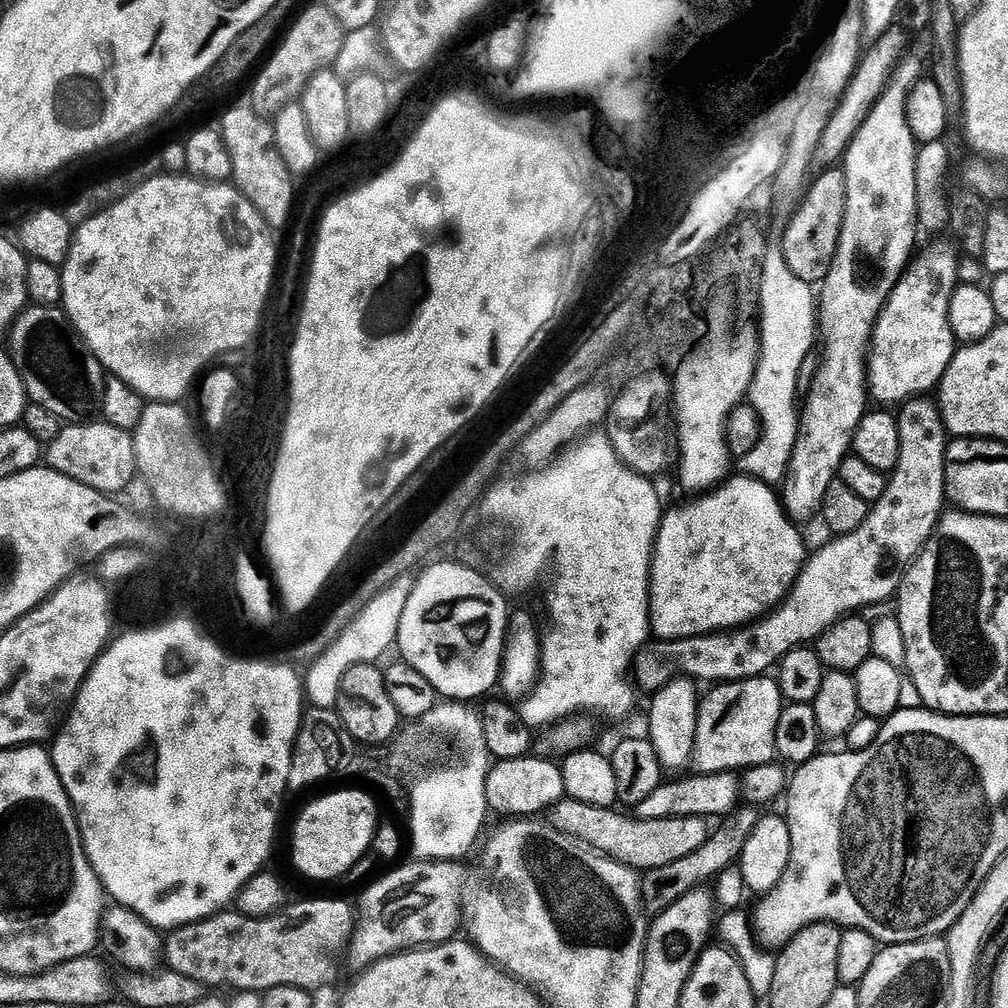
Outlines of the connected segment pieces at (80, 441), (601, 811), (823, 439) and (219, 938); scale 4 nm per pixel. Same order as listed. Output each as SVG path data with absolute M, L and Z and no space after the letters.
M89 422L87 424L72 424L71 426L61 427L60 436L51 444L47 445L46 464L47 467L52 468L55 472L61 472L75 480L80 476L86 478L86 472L88 472L88 470L98 468L98 474L94 472L92 476L102 476L102 478L106 478L106 480L100 480L100 482L108 482L108 484L106 484L106 493L120 494L116 492L122 491L123 488L131 482L132 475L136 476L138 472L133 433L116 428L107 422Z
M565 798L551 808L546 820L554 830L580 840L600 855L608 856L633 870L670 866L670 862L678 862L678 858L686 858L698 851L710 835L709 821L702 816L678 816L670 820L637 820L635 815L623 816L616 811L612 808L586 806L577 800Z
M889 87L842 159L848 187L844 225L830 274L818 288L818 336L824 350L806 401L808 413L800 416L800 433L782 484L785 512L798 524L821 511L826 490L837 479L840 463L850 456L852 439L870 404L866 357L872 332L889 294L914 256L917 153L918 142L908 125L905 89Z
M304 900L301 902L301 904L296 904L291 908L291 906L285 907L283 911L281 911L279 914L273 914L271 916L265 916L263 918L259 916L241 916L239 911L236 910L225 910L223 912L218 912L214 916L208 917L207 920L199 920L196 924L185 924L183 928L178 928L172 931L169 931L167 933L166 939L163 941L163 957L168 960L167 967L171 969L171 971L177 972L178 974L186 974L186 978L194 978L194 982L198 982L199 984L204 985L205 989L208 990L224 990L220 988L234 988L232 990L235 990L237 993L242 992L256 992L259 994L265 994L269 990L271 990L272 987L298 987L301 988L301 990L306 991L308 993L315 993L315 988L324 988L327 986L328 983L331 982L332 979L336 976L336 971L340 968L340 960L342 964L342 957L345 955L346 949L351 945L352 942L352 933L356 931L356 922L357 917L354 915L354 908L352 912L352 908L350 905L347 904L344 900Z

